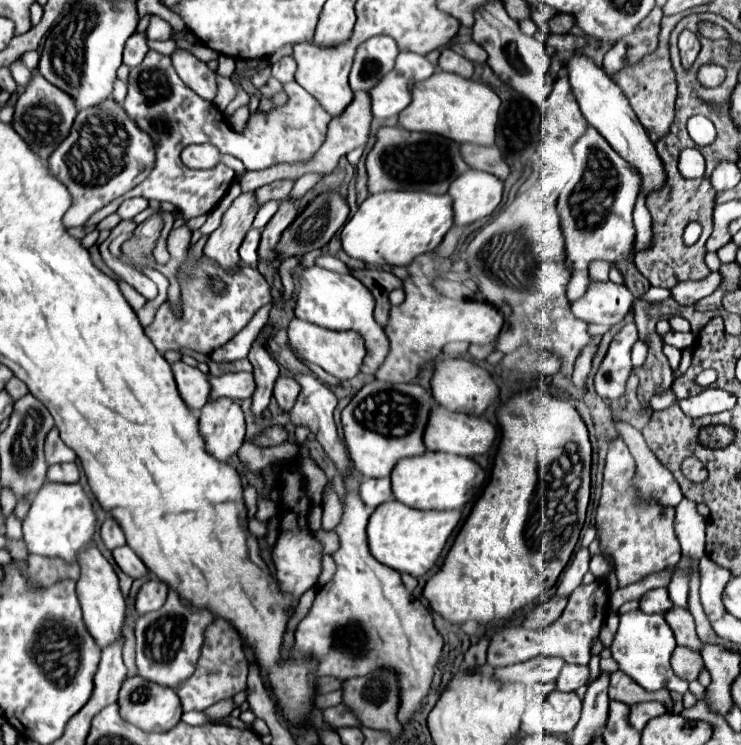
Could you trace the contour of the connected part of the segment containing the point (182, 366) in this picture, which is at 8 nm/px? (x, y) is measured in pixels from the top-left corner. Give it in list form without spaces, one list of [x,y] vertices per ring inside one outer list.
[[[176,362],[172,364],[172,374],[174,380],[178,384],[178,392],[182,396],[182,400],[188,404],[188,408],[202,408],[208,400],[208,392],[210,392],[210,384],[206,374],[202,374],[198,368],[188,366],[186,362]]]

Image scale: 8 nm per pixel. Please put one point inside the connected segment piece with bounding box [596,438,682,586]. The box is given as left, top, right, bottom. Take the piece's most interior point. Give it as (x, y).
(638, 535)

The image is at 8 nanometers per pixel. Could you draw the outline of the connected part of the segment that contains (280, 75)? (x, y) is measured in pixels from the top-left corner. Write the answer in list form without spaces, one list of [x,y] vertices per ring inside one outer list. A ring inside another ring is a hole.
[[[286,56],[282,58],[280,62],[272,64],[272,76],[276,80],[280,80],[282,84],[288,84],[288,82],[294,82],[294,72],[296,72],[296,62],[292,56]]]

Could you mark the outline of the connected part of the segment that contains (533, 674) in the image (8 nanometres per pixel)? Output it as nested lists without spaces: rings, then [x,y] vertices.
[[[536,656],[524,664],[514,664],[508,668],[496,668],[492,672],[492,676],[500,682],[520,682],[520,684],[552,682],[558,678],[562,666],[564,666],[562,658]]]

